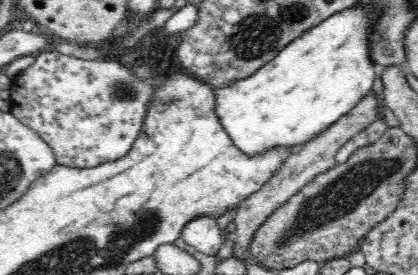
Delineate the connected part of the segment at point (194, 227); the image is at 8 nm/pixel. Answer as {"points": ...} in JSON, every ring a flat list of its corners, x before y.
{"points":[[198,218,182,228,180,237,202,254,215,256,224,240,220,231,216,218]]}

